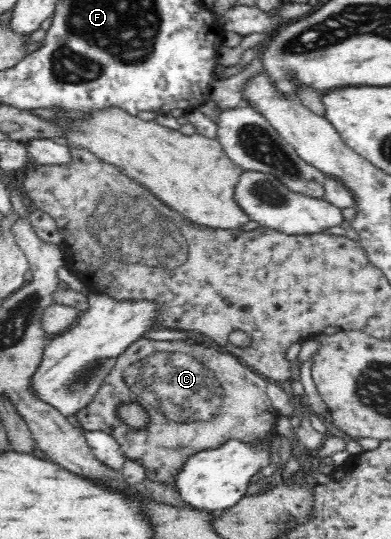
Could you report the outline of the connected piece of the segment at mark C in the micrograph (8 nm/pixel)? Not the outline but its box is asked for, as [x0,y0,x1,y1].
[75,337,280,487]

